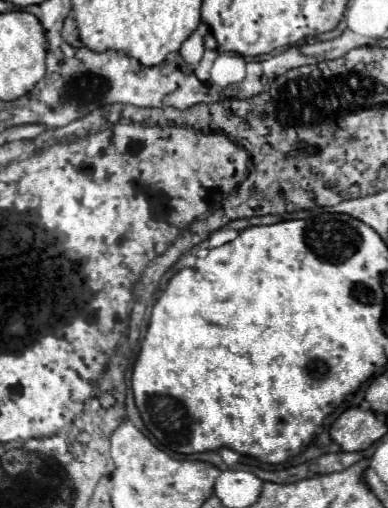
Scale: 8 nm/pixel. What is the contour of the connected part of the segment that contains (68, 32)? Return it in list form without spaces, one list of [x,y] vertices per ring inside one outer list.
[[[67,17],[65,19],[65,25],[63,25],[63,31],[61,31],[63,39],[73,45],[73,47],[81,47],[81,39],[79,39],[79,33],[77,33],[77,25],[73,21],[73,17]]]

